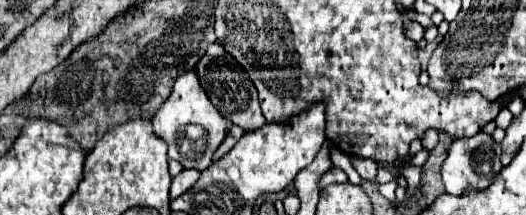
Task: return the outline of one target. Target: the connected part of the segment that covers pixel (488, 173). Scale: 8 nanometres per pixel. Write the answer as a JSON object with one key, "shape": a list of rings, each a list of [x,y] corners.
{"shape":[[[477,133],[475,137],[469,139],[457,139],[451,143],[451,149],[447,153],[447,159],[443,163],[441,175],[443,183],[449,195],[461,195],[467,191],[481,191],[487,189],[493,183],[493,177],[503,169],[501,165],[501,147],[493,143],[493,139],[487,133]]]}

